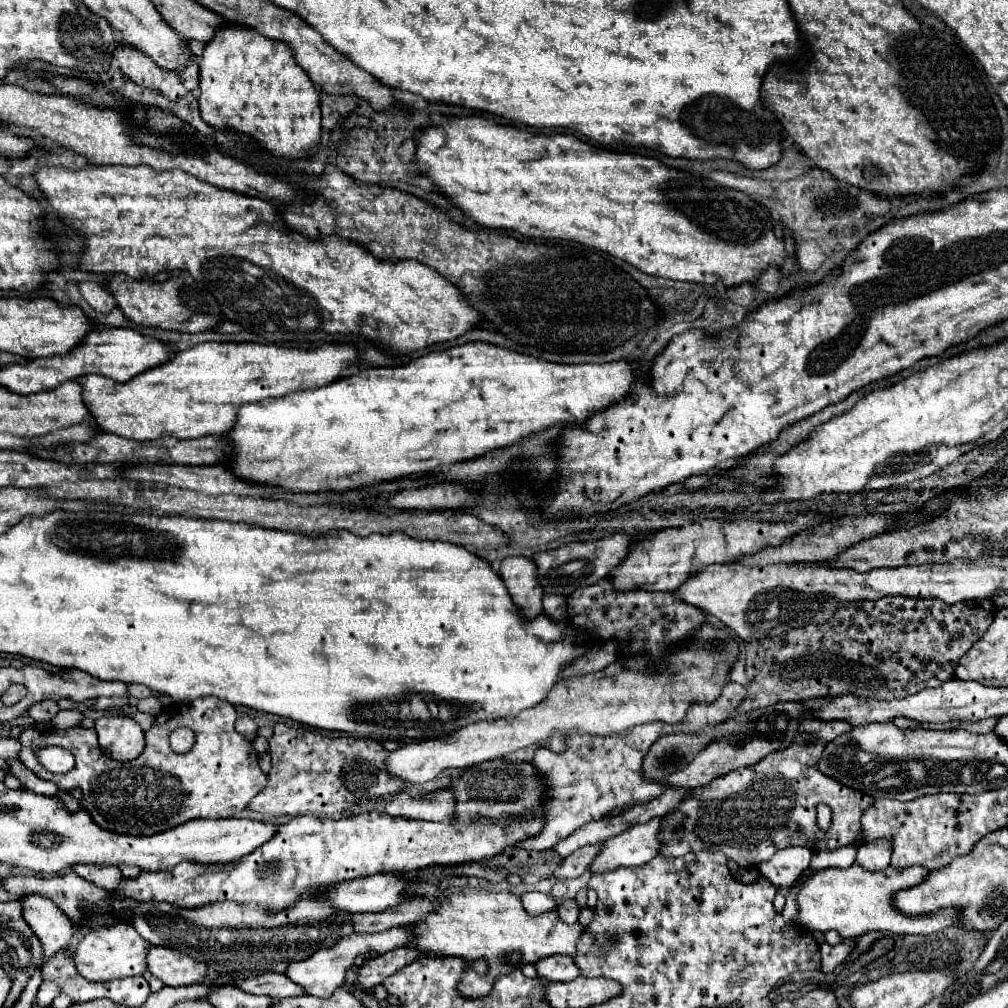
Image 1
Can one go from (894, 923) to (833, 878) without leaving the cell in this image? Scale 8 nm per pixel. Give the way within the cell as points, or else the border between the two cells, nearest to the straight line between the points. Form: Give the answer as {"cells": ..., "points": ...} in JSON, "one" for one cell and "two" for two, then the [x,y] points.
{"cells":"one","points":[[864,903]]}

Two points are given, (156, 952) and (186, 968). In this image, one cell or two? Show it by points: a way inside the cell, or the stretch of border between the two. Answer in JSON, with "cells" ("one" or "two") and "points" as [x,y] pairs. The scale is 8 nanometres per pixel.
{"cells":"one","points":[[174,960],[181,966]]}

